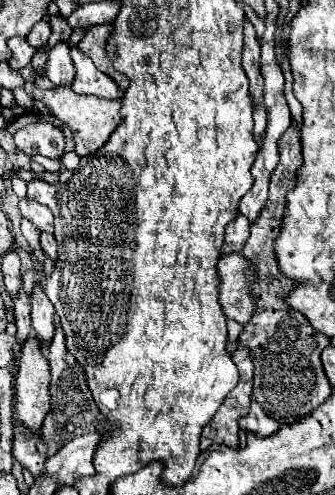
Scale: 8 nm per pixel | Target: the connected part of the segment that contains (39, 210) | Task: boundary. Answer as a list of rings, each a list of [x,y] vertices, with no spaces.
[[[25,197],[25,199],[19,199],[19,211],[25,219],[35,223],[41,231],[53,233],[53,213],[49,207]]]

